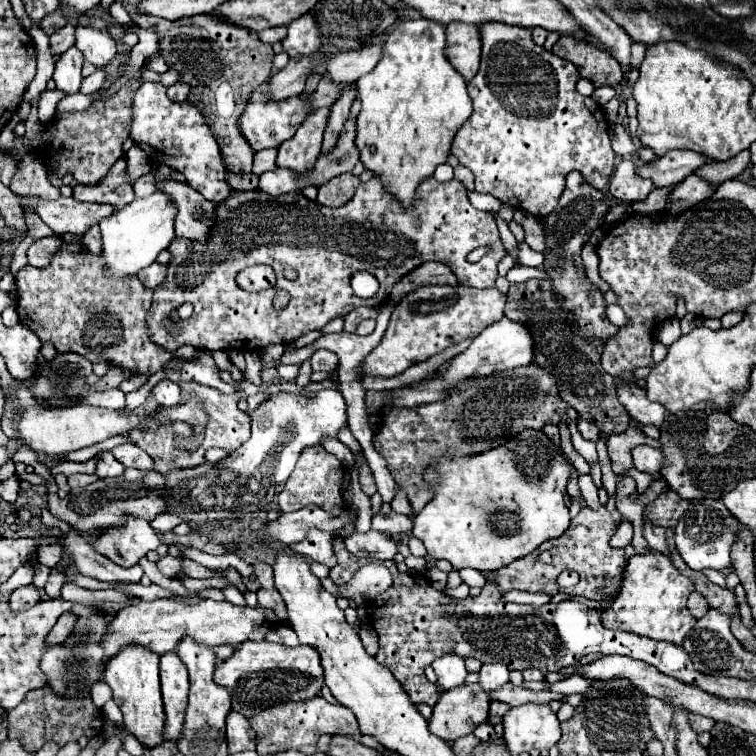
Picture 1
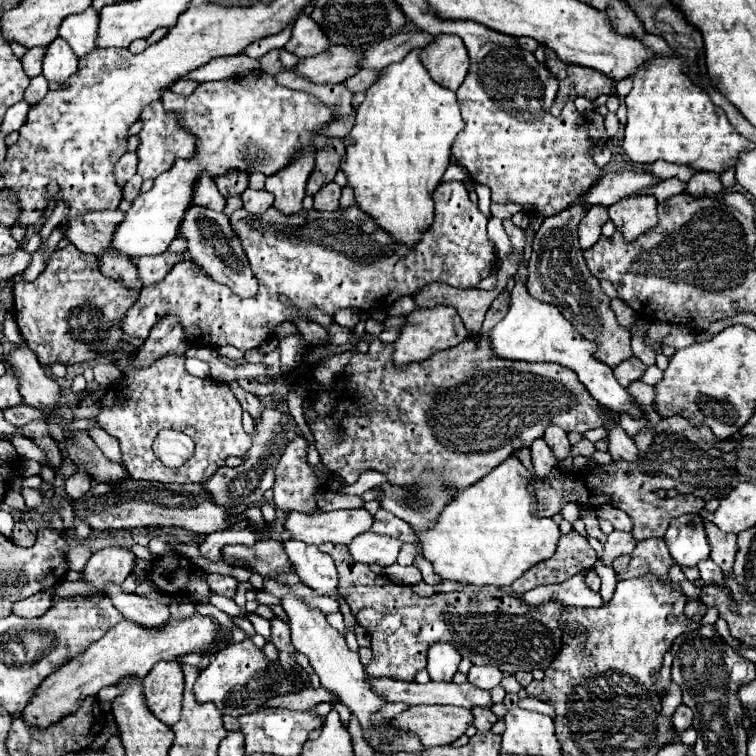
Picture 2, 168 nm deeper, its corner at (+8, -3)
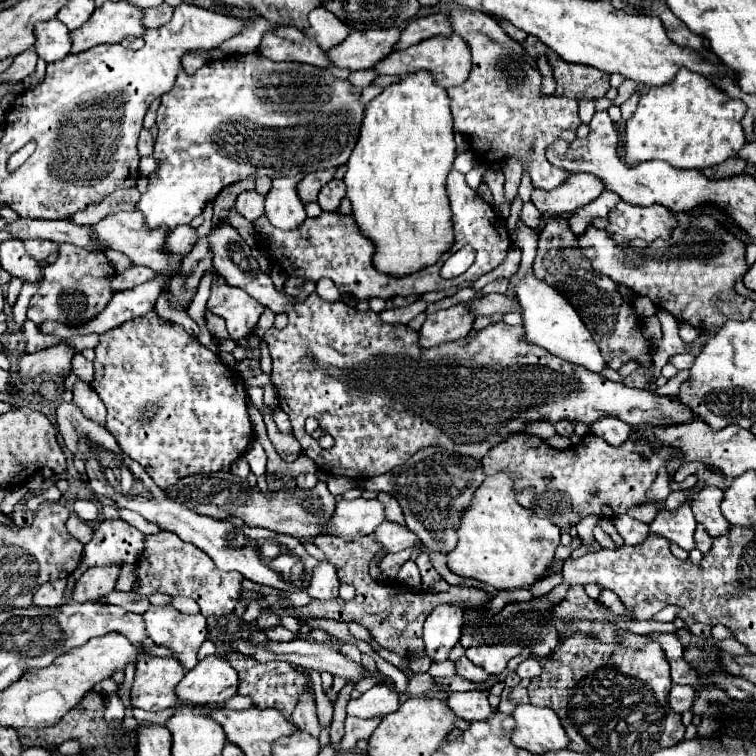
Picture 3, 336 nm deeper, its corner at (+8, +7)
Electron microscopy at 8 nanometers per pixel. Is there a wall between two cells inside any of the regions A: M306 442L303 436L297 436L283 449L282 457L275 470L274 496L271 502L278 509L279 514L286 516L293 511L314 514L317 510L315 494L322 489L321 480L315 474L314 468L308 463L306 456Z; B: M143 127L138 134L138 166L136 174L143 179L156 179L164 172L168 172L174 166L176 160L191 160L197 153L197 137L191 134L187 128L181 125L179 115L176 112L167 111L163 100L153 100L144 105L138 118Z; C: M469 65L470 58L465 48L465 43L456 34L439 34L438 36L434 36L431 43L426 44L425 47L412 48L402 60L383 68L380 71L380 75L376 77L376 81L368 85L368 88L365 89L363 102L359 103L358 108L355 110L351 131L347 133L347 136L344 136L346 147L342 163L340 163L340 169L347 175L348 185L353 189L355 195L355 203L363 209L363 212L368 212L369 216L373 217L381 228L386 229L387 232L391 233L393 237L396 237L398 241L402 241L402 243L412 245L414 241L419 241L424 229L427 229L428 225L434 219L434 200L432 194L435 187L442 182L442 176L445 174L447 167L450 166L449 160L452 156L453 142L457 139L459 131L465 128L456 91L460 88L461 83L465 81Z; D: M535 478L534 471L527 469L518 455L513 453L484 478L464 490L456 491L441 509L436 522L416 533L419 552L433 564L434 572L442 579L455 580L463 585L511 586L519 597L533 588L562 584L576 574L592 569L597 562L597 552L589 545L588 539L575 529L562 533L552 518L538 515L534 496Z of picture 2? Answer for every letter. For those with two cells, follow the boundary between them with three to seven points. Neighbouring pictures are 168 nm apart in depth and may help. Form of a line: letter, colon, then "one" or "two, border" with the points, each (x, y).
A: one
B: one
C: two, border (422, 48), (420, 58), (424, 68), (436, 81), (455, 91)
D: two, border (562, 533), (557, 540), (554, 552), (547, 559), (531, 565), (509, 585)

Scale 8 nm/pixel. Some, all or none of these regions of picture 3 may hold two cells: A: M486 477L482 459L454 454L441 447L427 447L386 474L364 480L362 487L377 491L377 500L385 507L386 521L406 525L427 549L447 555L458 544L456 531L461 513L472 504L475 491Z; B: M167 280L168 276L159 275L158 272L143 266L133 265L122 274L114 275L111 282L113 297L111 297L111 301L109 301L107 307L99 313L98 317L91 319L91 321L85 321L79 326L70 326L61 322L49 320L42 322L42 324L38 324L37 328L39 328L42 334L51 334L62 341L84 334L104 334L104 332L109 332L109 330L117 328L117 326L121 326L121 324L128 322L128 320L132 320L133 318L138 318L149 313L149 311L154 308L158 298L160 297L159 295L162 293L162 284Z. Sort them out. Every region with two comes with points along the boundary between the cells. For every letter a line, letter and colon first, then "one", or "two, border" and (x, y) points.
A: two, border (378, 493), (380, 491), (388, 491), (394, 497), (401, 509), (405, 524)
B: two, border (159, 275), (130, 289), (113, 293)

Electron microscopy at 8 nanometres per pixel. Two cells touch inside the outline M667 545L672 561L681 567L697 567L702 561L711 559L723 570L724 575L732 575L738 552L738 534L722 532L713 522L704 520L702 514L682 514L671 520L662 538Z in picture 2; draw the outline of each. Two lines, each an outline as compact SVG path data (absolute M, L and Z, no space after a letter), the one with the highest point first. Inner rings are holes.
M701 513L682 514L674 518L662 539L672 561L681 567L697 567L711 557L711 546Z
M704 520L707 539L711 546L710 559L718 564L724 575L732 575L738 552L738 534L722 532L713 522Z

